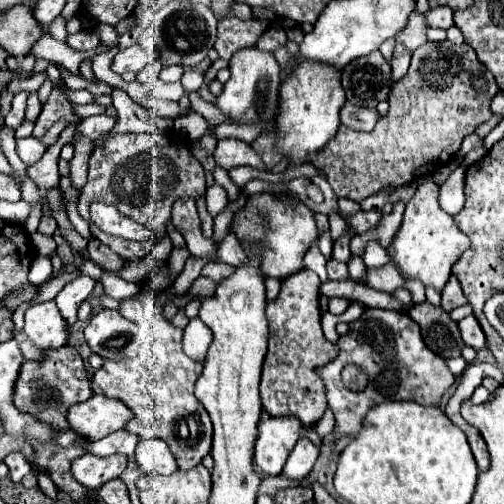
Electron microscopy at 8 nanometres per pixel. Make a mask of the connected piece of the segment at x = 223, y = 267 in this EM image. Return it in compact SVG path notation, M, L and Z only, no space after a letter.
M211 262L211 264L207 264L205 268L203 268L203 276L209 276L216 283L221 282L225 278L229 277L234 271L233 266L229 266L229 264L217 264L217 262Z

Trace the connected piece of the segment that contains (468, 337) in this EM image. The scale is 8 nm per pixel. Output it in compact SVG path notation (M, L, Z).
M475 316L463 318L459 322L459 330L461 330L461 336L463 336L463 340L465 340L467 346L471 346L475 350L479 350L479 348L485 346L485 334L483 334L483 330L481 330L481 326L479 326L479 322L477 322Z

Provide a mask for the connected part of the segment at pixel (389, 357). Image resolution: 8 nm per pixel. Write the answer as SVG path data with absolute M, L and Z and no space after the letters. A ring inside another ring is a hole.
M367 308L363 316L349 326L349 334L341 336L337 344L339 356L319 370L327 388L329 408L335 414L335 432L339 438L345 434L357 436L365 414L373 406L389 400L413 400L423 406L439 406L441 396L451 388L455 376L445 360L425 346L417 322L397 310ZM347 364L357 364L369 374L369 386L363 392L351 392L339 382L339 374Z

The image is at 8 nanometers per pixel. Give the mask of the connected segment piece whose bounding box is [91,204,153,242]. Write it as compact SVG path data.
M111 204L91 206L91 220L101 232L111 236L137 240L137 242L145 242L153 238L153 232L147 230L147 226L139 226L137 222L131 222L127 216L119 214L117 208Z

